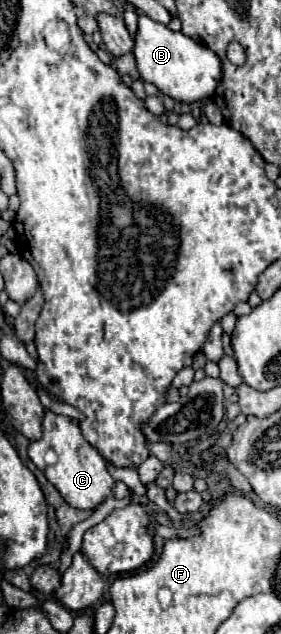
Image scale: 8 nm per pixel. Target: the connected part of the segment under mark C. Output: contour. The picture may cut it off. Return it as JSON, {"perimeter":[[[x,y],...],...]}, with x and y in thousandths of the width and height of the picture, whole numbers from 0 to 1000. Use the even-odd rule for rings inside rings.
{"perimeter":[[[160,653],[153,662],[153,691],[117,694],[103,700],[103,722],[117,732],[167,751],[167,757],[210,773],[224,789],[274,801],[274,804],[338,804],[381,789],[381,779],[402,779],[409,757],[381,741],[374,726],[352,719],[352,713],[302,697],[288,688],[288,678],[253,659],[238,656],[203,656],[203,653]],[[189,710],[203,716],[196,732],[160,729],[160,713]]]}

